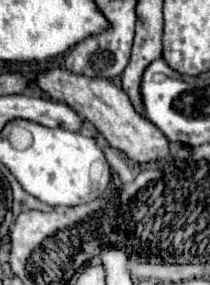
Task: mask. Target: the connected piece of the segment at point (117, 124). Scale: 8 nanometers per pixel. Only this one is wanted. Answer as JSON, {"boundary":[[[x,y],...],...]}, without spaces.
{"boundary":[[[50,68],[44,72],[38,72],[36,86],[48,94],[52,100],[60,100],[74,108],[84,120],[92,122],[100,134],[108,140],[108,144],[120,152],[124,152],[130,160],[138,164],[158,162],[168,158],[168,140],[166,136],[144,116],[136,112],[126,92],[114,84],[110,84],[104,78],[88,78],[78,76],[64,68]]]}

